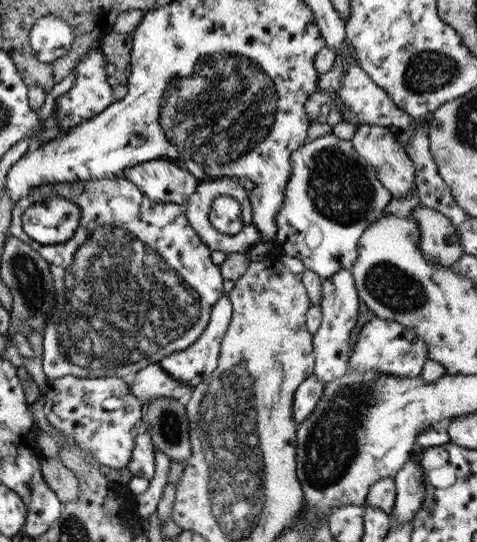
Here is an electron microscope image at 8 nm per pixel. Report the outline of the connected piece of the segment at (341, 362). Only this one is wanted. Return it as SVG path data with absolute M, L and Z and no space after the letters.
M339 270L329 278L323 278L322 286L322 322L315 335L312 336L315 356L314 375L323 383L348 373L350 355L352 354L351 336L359 322L359 295L350 270Z

